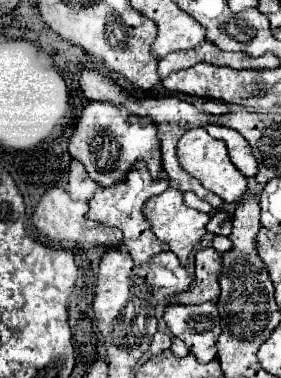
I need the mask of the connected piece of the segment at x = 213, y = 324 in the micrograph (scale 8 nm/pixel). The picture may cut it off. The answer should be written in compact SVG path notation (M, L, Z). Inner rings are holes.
M213 302L205 304L169 304L163 320L173 336L181 338L199 362L211 362L217 356L217 338L221 334L221 318Z

